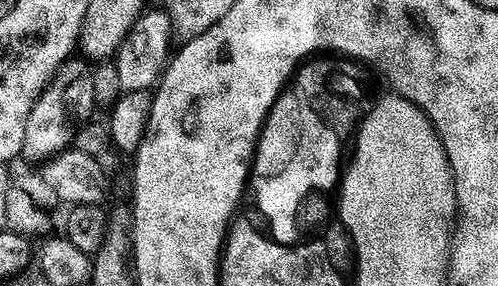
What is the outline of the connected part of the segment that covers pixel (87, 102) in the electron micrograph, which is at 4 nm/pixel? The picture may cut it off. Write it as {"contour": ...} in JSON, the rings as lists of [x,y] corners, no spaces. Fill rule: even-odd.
{"contour":[[[67,60],[58,67],[50,83],[42,89],[42,94],[32,104],[32,112],[28,112],[28,120],[24,124],[24,144],[22,154],[34,158],[37,154],[53,156],[61,154],[73,143],[76,128],[95,113],[92,80],[85,61]]]}

